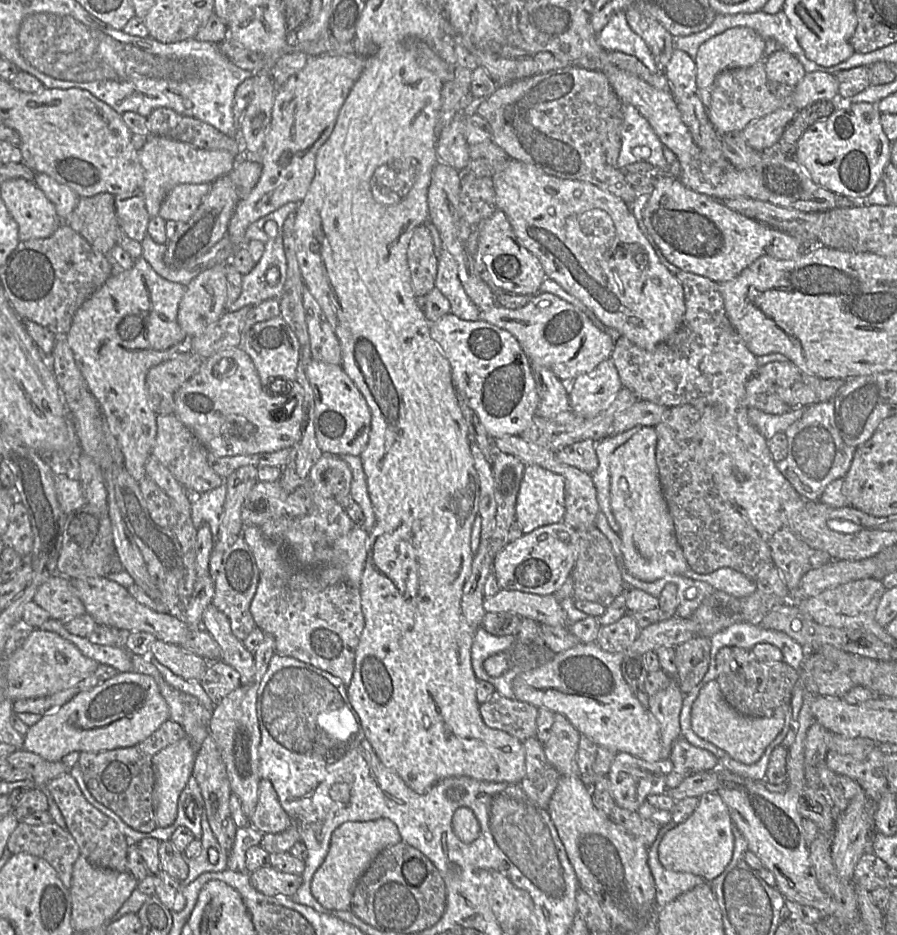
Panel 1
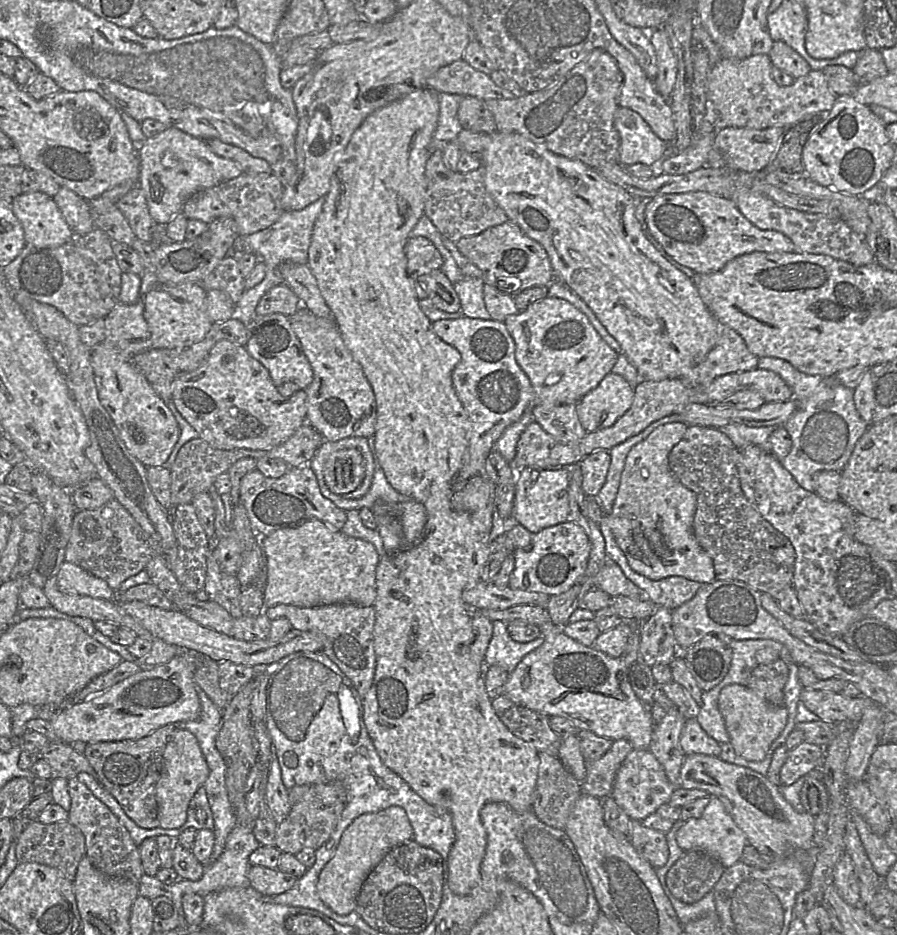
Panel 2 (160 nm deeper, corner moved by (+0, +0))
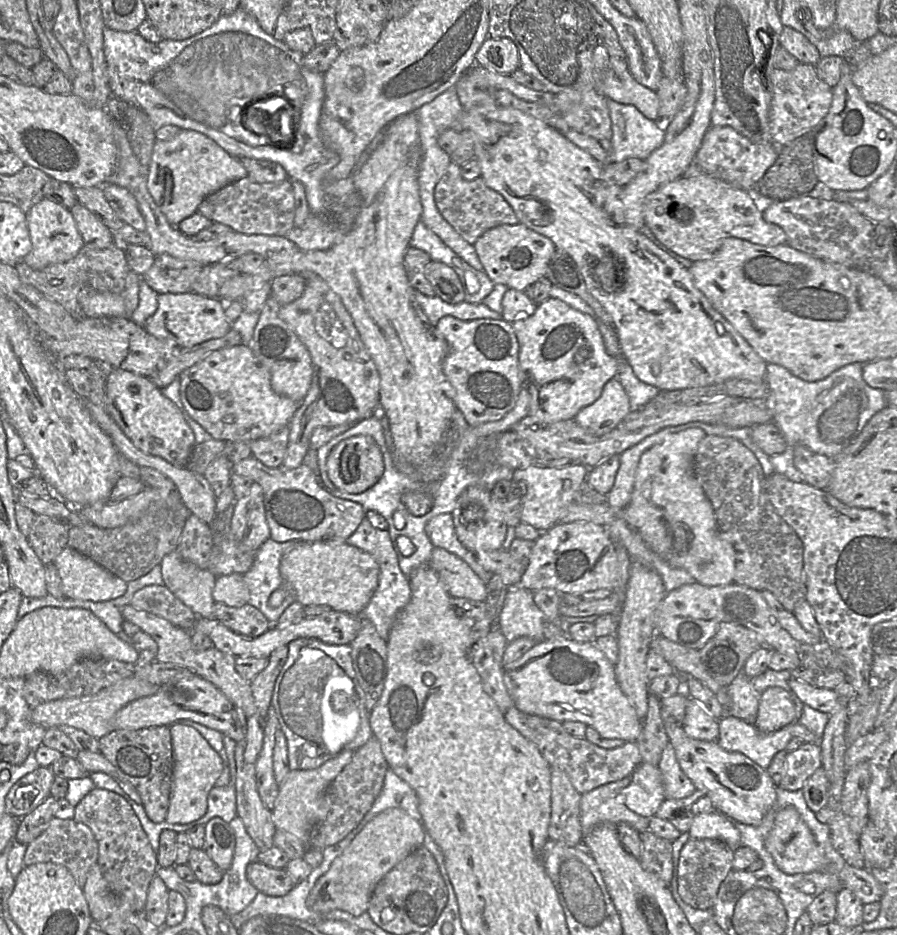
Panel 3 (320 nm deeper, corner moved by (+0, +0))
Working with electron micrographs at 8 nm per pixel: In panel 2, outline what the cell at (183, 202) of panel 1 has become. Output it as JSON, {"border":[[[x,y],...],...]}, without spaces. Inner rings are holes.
{"border":[[[242,172],[234,179],[191,196],[185,202],[181,213],[188,219],[200,220],[207,224],[219,218],[231,217],[237,224],[237,234],[247,236],[268,228],[285,212],[281,203],[283,189],[284,185],[273,173],[250,175]]]}

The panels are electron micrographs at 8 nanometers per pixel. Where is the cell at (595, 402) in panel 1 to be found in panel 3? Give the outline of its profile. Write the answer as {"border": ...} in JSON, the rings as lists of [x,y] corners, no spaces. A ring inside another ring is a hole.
{"border":[[[613,378],[605,384],[600,397],[595,402],[577,413],[574,421],[587,432],[600,436],[616,428],[631,412],[630,400],[623,385]]]}

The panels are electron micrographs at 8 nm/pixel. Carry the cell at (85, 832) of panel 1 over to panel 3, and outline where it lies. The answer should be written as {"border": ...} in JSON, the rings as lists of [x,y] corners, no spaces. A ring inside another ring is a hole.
{"border":[[[94,788],[74,807],[73,820],[90,828],[98,843],[98,861],[108,888],[124,897],[134,912],[142,913],[147,891],[158,868],[156,853],[129,802],[119,794]]]}

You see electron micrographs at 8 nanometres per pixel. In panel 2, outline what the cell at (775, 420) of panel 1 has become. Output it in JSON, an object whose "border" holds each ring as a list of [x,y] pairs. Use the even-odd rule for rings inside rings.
{"border":[[[730,423],[716,428],[725,433],[739,450],[749,445],[757,445],[764,451],[771,452],[770,436],[775,427],[777,426],[754,427]]]}

